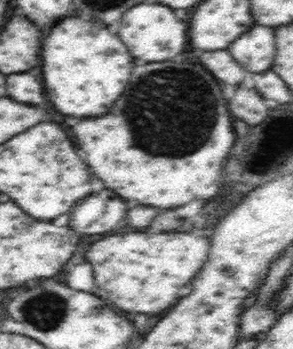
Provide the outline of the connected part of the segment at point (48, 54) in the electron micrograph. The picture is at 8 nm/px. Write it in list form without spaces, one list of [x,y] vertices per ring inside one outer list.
[[[68,17],[60,21],[46,35],[42,45],[42,79],[48,93],[48,99],[54,107],[64,115],[74,117],[100,117],[106,115],[112,103],[124,93],[130,83],[130,75],[134,69],[134,57],[128,53],[126,45],[118,39],[118,35],[110,33],[106,25],[100,21],[84,21],[80,17]]]

